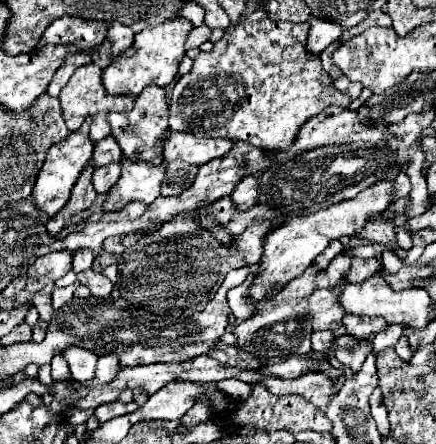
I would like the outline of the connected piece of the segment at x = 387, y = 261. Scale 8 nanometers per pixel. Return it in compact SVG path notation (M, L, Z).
M385 249L382 253L381 262L385 274L395 274L402 267L402 260L391 250Z

